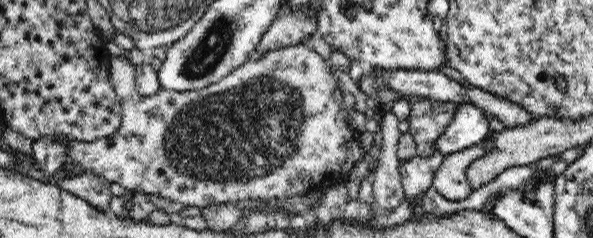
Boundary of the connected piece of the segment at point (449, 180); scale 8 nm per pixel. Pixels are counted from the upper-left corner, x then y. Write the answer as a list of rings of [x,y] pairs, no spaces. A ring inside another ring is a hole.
[[[494,131],[490,132],[488,138],[482,143],[460,150],[460,152],[446,155],[440,169],[434,176],[432,187],[448,200],[454,202],[468,198],[473,190],[467,181],[466,170],[468,170],[468,166],[470,166],[474,160],[482,158],[484,153],[489,151],[492,134],[494,134]]]

